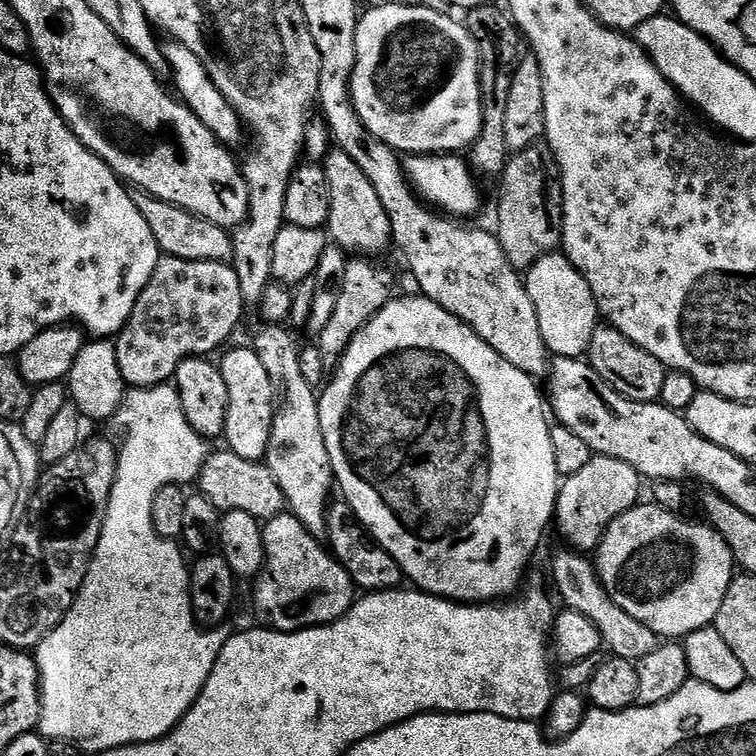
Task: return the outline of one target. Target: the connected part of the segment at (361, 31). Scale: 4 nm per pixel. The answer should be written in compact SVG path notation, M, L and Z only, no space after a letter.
M395 2L380 4L356 22L358 54L352 67L352 104L361 122L397 154L460 154L471 149L480 136L486 109L480 97L482 69L476 40L465 25L459 25L426 7L408 7Z

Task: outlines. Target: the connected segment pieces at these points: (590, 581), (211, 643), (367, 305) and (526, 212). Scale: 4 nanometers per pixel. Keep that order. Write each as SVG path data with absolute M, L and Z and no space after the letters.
M563 550L552 560L552 580L560 591L563 607L578 610L580 614L586 614L594 626L598 626L598 634L602 634L604 648L623 660L641 660L655 650L662 642L650 626L642 626L638 618L630 618L622 606L618 606L610 598L610 594L602 586L599 576L596 574L595 563L585 553L575 550Z
M171 383L155 384L153 388L133 388L127 393L122 402L122 406L116 411L114 417L114 424L117 424L122 431L128 432L124 436L124 445L121 443L118 448L118 455L116 458L116 477L114 478L114 486L110 490L110 502L106 506L106 518L104 519L104 525L102 526L102 534L98 538L98 546L94 550L92 555L92 561L88 567L88 573L86 578L82 582L82 586L78 590L78 594L72 601L70 610L62 618L62 622L56 625L34 649L34 659L38 670L40 671L40 723L38 725L38 731L45 740L51 742L53 740L65 740L71 744L76 745L80 749L81 753L88 754L88 752L96 752L96 754L103 754L106 750L114 750L115 748L121 748L122 746L130 746L131 744L145 744L146 742L154 742L155 740L161 740L164 736L176 729L180 724L181 718L187 714L190 710L190 706L194 706L194 702L198 698L198 694L202 694L202 686L206 686L206 682L210 678L210 674L214 670L214 666L218 662L218 654L222 654L222 646L228 641L230 635L227 627L221 626L218 628L206 628L203 629L196 623L194 614L192 613L192 603L190 602L190 564L189 561L184 561L185 553L182 551L181 545L174 540L167 540L162 538L154 530L154 522L150 522L150 505L154 503L154 494L158 494L158 490L162 490L162 486L170 486L171 484L179 484L181 486L188 486L188 483L195 481L199 477L202 466L204 465L205 458L208 457L210 451L209 445L206 443L204 437L200 436L195 430L194 426L190 426L190 422L186 422L186 414L182 410L182 402L180 396L177 394L175 387Z
M352 258L346 266L346 278L342 278L342 286L338 292L338 302L334 306L334 314L330 322L322 326L314 340L314 347L322 354L325 369L335 369L344 357L344 351L350 342L369 322L393 299L391 288L392 276L386 269L372 258Z
M547 143L532 144L526 150L509 155L508 163L505 164L503 172L498 177L498 183L500 183L500 201L496 204L496 228L494 227L494 235L496 241L502 246L502 254L506 254L510 266L514 266L517 270L527 270L534 266L534 262L553 255L562 244L562 233L564 231L564 195L562 194L562 186L560 185L560 167L554 158L552 149L548 147Z

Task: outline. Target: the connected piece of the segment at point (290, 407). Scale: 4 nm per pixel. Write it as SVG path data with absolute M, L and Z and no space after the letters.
M278 324L260 326L256 337L250 340L251 347L255 348L258 358L262 358L262 366L270 374L273 385L284 384L284 393L279 393L278 403L274 408L272 418L272 429L270 430L269 446L264 455L263 463L268 465L270 474L274 474L274 482L284 495L287 511L302 522L302 526L317 538L327 537L326 514L332 488L334 492L334 477L330 466L330 454L326 454L326 438L322 438L322 422L320 421L320 401L317 389L306 378L302 378L302 366L300 365L300 348L296 340L287 332L287 327Z

